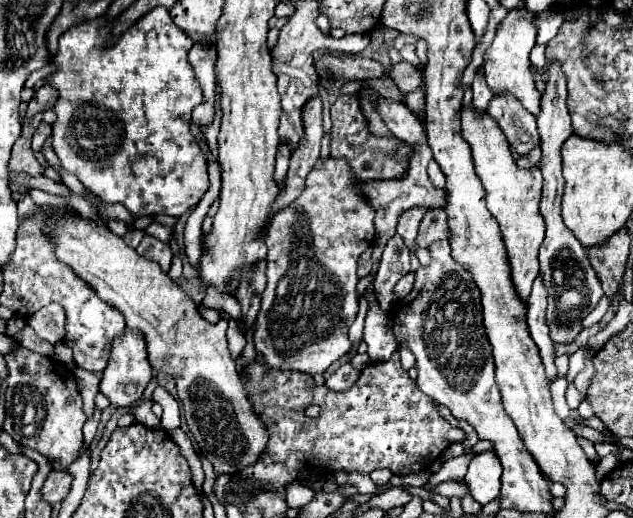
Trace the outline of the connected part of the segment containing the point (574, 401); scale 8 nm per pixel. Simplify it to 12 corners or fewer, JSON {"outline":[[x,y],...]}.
{"outline":[[574,383],[568,385],[565,397],[571,410],[584,398]]}

